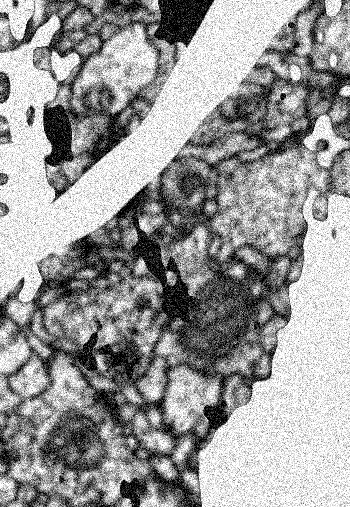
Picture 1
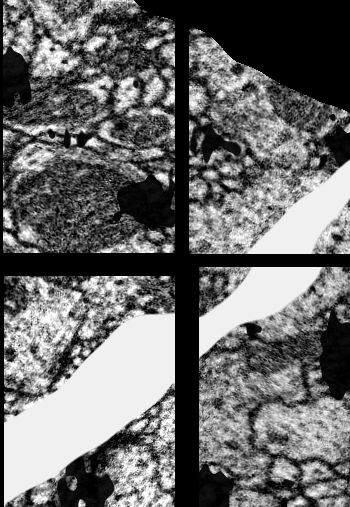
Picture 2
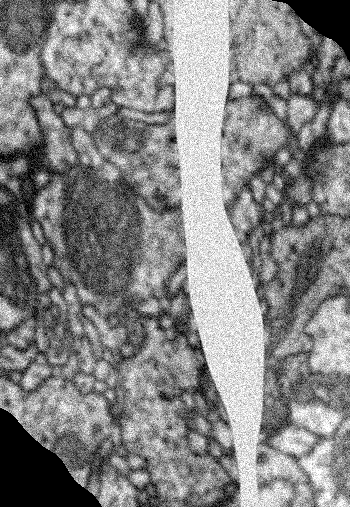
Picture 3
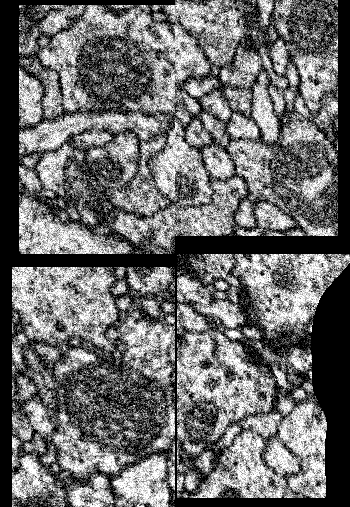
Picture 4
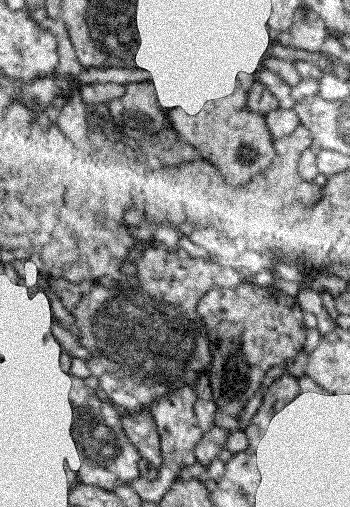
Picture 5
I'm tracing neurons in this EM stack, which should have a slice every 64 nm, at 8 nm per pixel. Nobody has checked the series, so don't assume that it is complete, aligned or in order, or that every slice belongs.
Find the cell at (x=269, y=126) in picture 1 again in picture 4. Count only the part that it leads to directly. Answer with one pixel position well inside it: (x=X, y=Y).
(x=62, y=171)

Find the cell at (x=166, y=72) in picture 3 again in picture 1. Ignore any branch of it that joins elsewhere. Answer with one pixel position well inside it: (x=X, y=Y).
(x=31, y=379)

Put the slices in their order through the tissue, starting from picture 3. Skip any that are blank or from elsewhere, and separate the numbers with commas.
3, 2, 5, 4, 1

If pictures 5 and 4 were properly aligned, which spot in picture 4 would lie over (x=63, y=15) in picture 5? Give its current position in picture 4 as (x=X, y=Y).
(x=54, y=68)

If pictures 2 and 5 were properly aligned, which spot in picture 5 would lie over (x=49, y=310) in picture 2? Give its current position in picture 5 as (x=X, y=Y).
(x=232, y=327)

